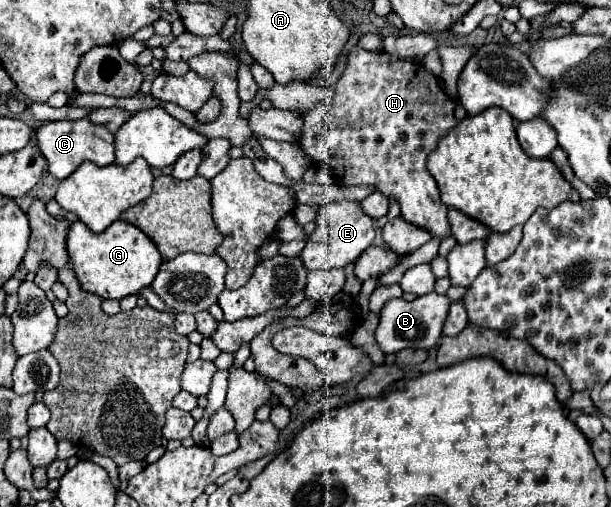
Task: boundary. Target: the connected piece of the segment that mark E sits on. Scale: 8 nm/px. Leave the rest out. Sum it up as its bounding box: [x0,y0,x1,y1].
[302,201,374,269]

